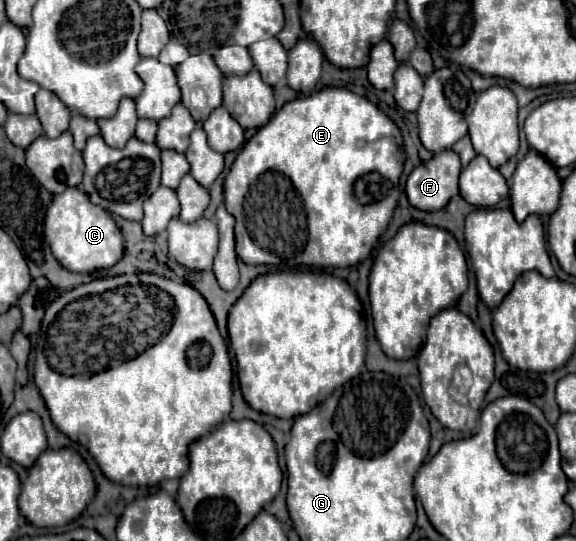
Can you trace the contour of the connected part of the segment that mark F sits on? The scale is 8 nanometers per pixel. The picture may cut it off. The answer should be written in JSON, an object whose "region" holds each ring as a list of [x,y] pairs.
{"region":[[[454,150],[434,154],[428,162],[416,166],[406,182],[406,196],[414,208],[440,210],[458,194],[460,156]]]}

